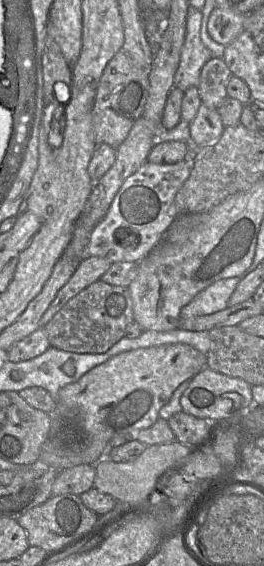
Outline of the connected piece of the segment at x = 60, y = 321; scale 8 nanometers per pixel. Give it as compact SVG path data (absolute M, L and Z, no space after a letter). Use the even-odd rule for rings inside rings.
M98 280L71 298L43 327L50 347L88 354L109 350L125 336L128 325L134 321L133 303L128 288Z

